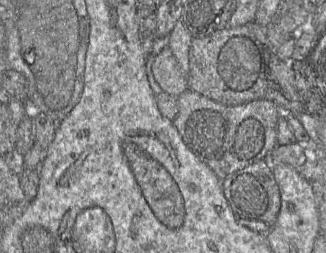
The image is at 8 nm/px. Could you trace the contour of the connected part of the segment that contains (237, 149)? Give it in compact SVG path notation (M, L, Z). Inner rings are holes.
M187 88L178 97L179 112L172 121L185 144L220 180L260 160L277 146L277 124L282 116L269 100L227 106Z

